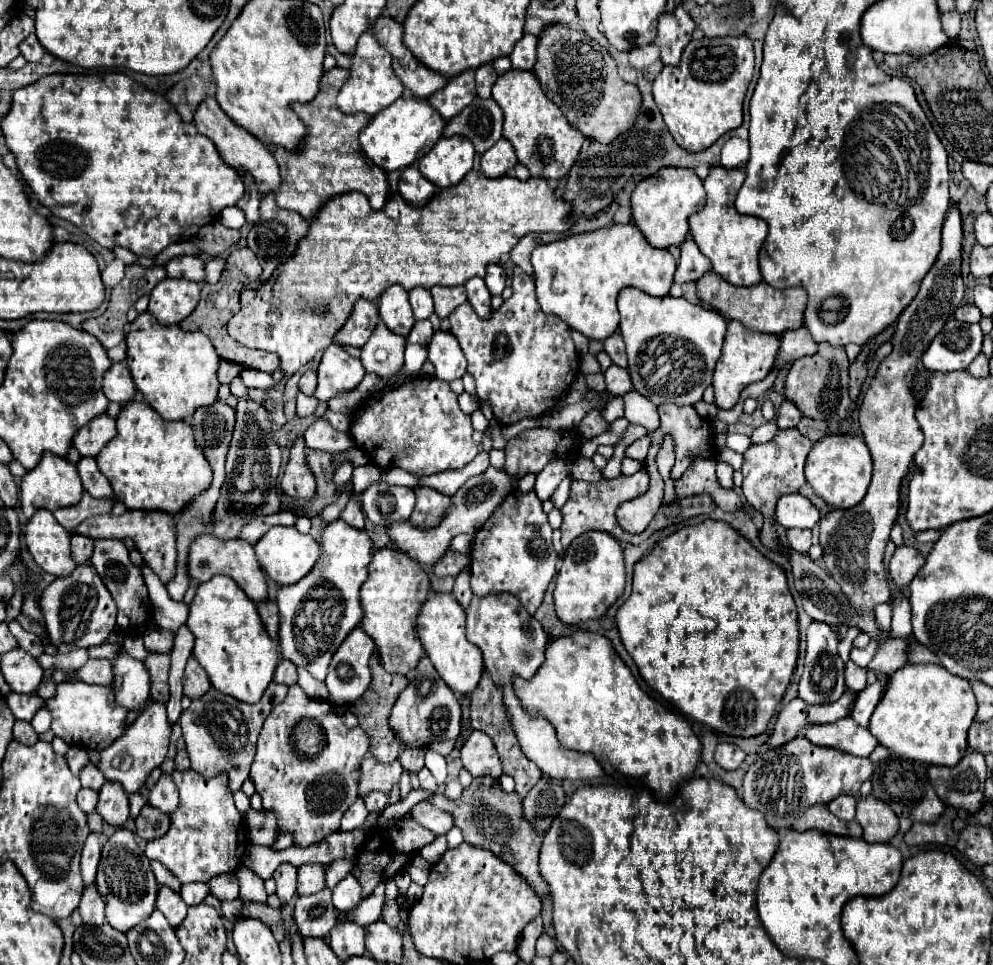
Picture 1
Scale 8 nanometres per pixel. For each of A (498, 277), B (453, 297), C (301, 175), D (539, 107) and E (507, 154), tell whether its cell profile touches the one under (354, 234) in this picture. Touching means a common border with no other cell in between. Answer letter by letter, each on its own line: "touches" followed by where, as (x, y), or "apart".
A: touches (487, 267)
B: touches (446, 286)
C: touches (350, 192)
D: touches (542, 176)
E: touches (494, 176)

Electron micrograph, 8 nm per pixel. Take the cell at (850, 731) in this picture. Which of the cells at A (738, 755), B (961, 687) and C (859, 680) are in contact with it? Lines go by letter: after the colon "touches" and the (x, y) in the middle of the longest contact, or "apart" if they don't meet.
A: apart
B: touches (873, 734)
C: apart

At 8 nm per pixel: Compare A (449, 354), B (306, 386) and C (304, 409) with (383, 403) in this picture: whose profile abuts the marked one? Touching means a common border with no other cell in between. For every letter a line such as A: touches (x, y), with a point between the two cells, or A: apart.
A: touches (441, 379)
B: apart
C: apart

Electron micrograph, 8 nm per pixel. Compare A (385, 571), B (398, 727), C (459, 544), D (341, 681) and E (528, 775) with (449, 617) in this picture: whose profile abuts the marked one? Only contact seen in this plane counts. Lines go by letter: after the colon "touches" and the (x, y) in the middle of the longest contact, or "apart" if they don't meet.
A: touches (416, 624)
B: touches (440, 676)
C: apart
D: apart
E: touches (478, 684)

